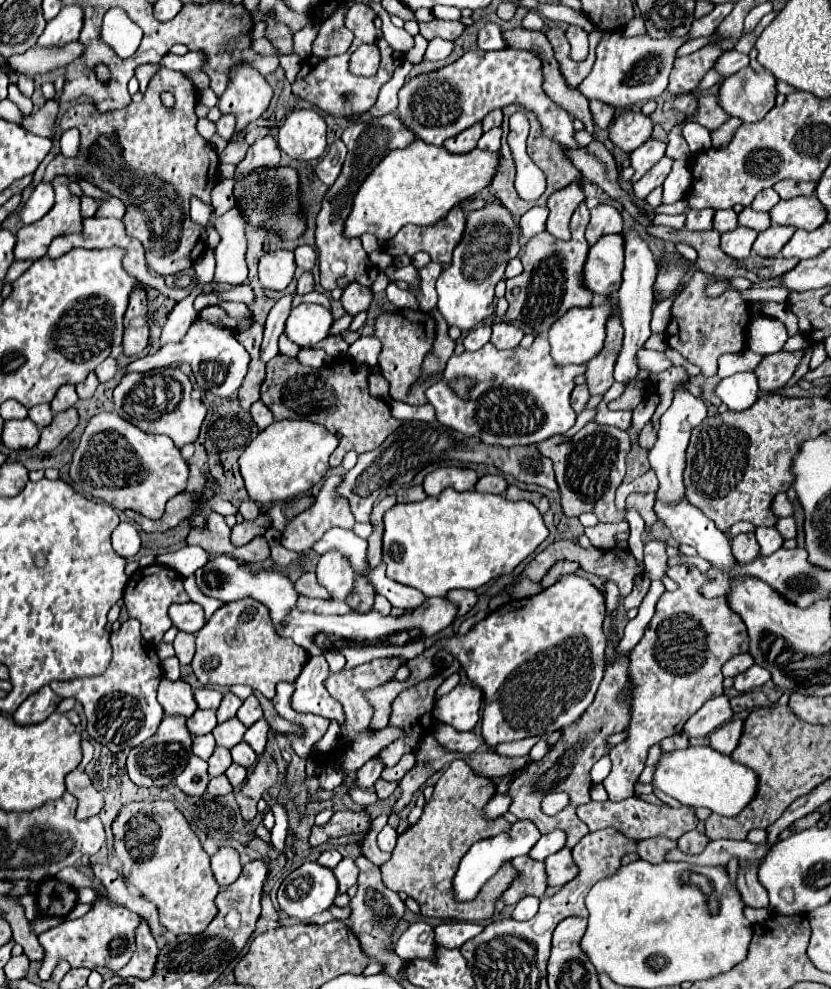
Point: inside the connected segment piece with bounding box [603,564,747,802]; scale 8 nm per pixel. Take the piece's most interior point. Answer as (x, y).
(676, 667)

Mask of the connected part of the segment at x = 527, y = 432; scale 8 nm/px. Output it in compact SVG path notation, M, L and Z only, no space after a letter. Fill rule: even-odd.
M537 336L533 346L529 350L515 348L515 350L497 350L493 344L485 344L483 348L475 352L463 352L461 356L451 356L445 372L439 382L435 382L431 388L425 390L425 396L429 404L437 412L437 420L455 430L463 436L477 436L483 444L495 444L495 446L523 446L523 444L535 444L555 434L565 434L575 424L575 410L569 404L569 394L575 386L573 378L577 374L583 374L585 366L559 366L549 356L549 344L545 336ZM453 378L469 378L473 382L469 398L461 398L449 382Z

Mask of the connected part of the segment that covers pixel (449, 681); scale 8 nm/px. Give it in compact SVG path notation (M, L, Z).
M454 673L445 679L445 682L437 690L436 701L441 698L441 696L449 693L458 683L460 682L460 676L458 673Z

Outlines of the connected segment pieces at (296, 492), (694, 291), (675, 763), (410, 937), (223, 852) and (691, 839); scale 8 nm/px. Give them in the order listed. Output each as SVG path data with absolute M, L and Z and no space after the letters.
M309 420L273 422L269 428L261 430L239 456L239 468L249 498L259 504L273 504L301 496L323 480L329 468L329 456L337 444L339 438L321 424Z
M695 272L685 290L675 298L671 310L671 322L665 330L667 344L683 354L691 364L701 368L703 376L717 374L717 360L727 352L741 352L745 348L745 328L749 322L749 306L739 298L737 290L727 290L719 298L707 298L703 286L711 280L725 280Z
M689 746L685 750L663 752L651 784L685 806L703 806L721 816L735 816L753 800L757 776L749 772L747 766L733 762L729 756L719 754L709 746Z
M423 921L410 925L395 944L397 956L405 960L435 960L435 950L434 929Z
M219 848L211 856L211 870L213 870L215 880L219 882L219 886L227 888L229 884L233 884L239 878L239 872L241 872L241 862L239 862L237 850Z
M697 830L685 832L679 840L677 840L677 848L685 854L701 854L705 850L705 846L709 844L709 838L705 834L699 834Z

